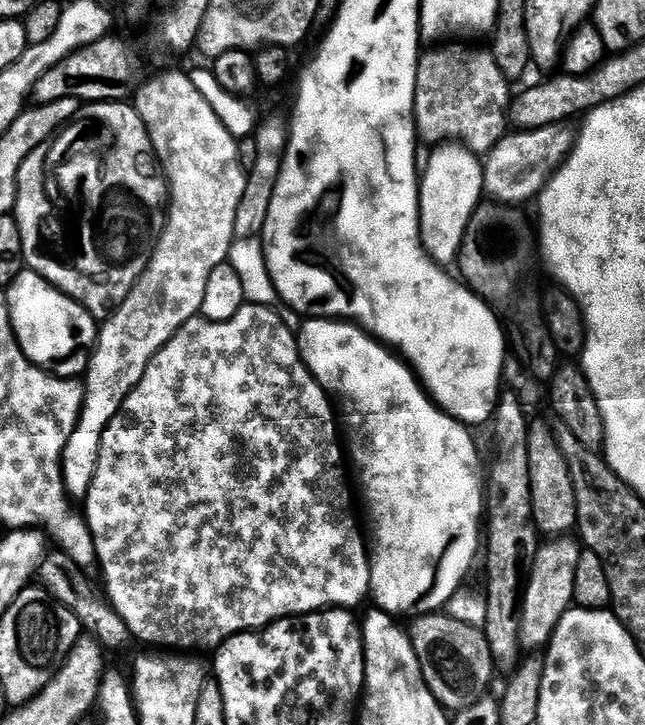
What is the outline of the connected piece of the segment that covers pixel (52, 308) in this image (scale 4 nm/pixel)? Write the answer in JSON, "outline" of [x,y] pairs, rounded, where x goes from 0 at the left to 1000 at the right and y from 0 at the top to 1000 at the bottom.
{"outline":[[[39,372],[9,399],[12,432],[19,440],[19,454],[31,473],[33,483],[48,502],[56,502],[87,521],[118,521],[135,514],[136,499],[143,494],[143,481],[149,479],[152,444],[121,417],[115,417],[101,403],[91,403],[85,394],[74,392],[57,375]]]}

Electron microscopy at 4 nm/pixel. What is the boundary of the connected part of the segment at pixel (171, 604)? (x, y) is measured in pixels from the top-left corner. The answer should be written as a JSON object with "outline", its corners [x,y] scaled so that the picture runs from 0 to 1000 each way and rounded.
{"outline":[[[380,418],[360,439],[350,443],[329,443],[318,439],[291,441],[273,457],[270,466],[264,466],[264,472],[257,472],[257,477],[251,477],[251,483],[245,483],[245,488],[236,495],[233,505],[226,505],[226,516],[220,516],[214,532],[208,532],[208,538],[189,554],[183,571],[158,599],[158,615],[155,617],[155,630],[149,639],[146,665],[133,681],[132,690],[136,691],[132,692],[130,701],[127,699],[129,710],[136,719],[136,730],[143,732],[144,752],[149,754],[147,777],[152,783],[155,781],[157,786],[161,788],[158,811],[164,818],[164,826],[180,840],[186,852],[195,858],[195,863],[203,869],[212,884],[225,883],[226,887],[243,888],[248,894],[324,894],[324,897],[333,897],[371,872],[414,866],[428,855],[436,855],[445,850],[471,850],[478,844],[501,844],[504,839],[552,841],[552,837],[564,826],[567,829],[572,826],[577,808],[574,756],[569,749],[564,752],[564,739],[552,730],[552,712],[546,708],[546,684],[540,680],[540,662],[533,658],[536,623],[530,617],[530,607],[527,612],[526,604],[521,603],[524,574],[518,567],[518,557],[513,557],[513,554],[516,556],[510,542],[504,541],[501,532],[485,521],[482,510],[471,503],[471,495],[465,491],[460,459],[442,450],[433,429],[422,425],[408,425],[403,419]]]}

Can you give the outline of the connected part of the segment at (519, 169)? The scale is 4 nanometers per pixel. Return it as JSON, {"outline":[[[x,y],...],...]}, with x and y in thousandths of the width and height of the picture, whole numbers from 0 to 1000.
{"outline":[[[873,170],[847,172],[843,177],[825,177],[819,182],[783,185],[763,203],[749,222],[750,262],[775,284],[806,281],[811,276],[836,272],[850,252],[862,228],[887,207],[888,183],[881,183]]]}

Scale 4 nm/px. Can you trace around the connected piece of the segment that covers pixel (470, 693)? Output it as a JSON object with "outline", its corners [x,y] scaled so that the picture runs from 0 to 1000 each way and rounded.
{"outline":[[[651,847],[643,854],[647,855],[640,858],[639,866],[636,865],[636,879],[660,946],[690,978],[727,977],[758,953],[757,942],[763,938],[763,927],[766,928],[763,898],[753,886],[749,870],[693,847]]]}

